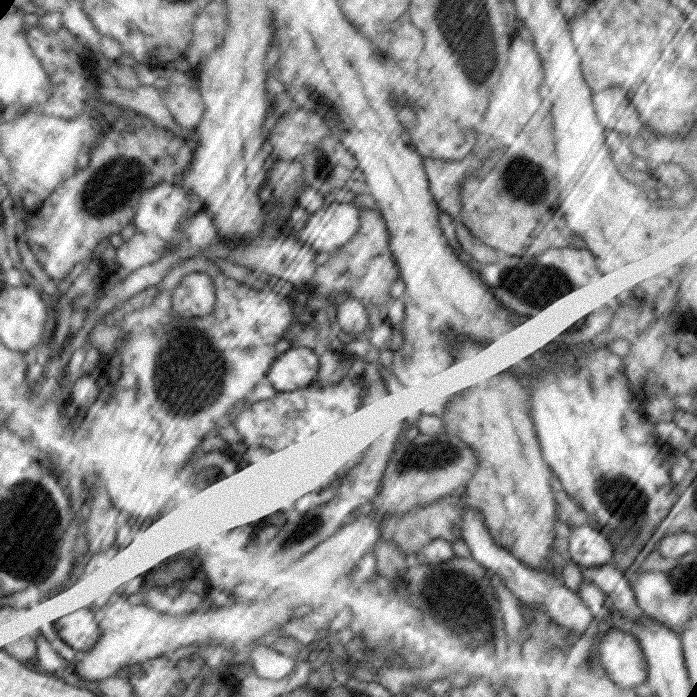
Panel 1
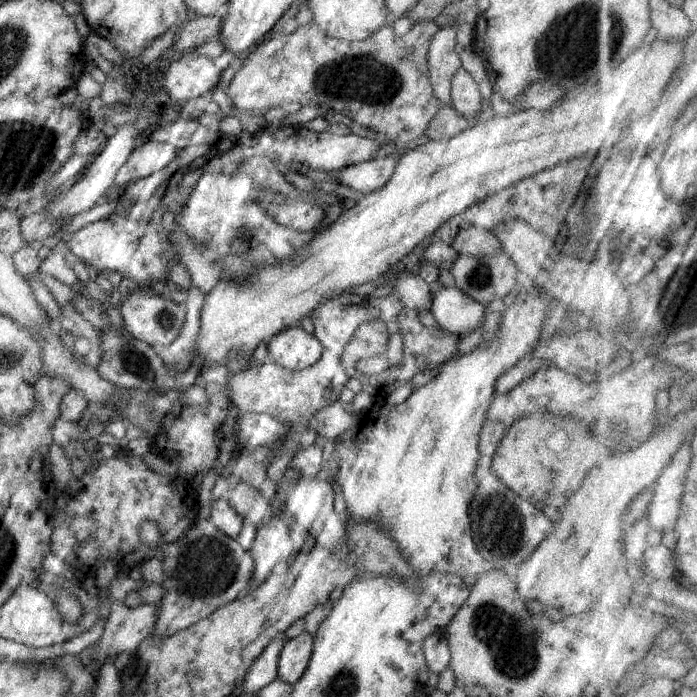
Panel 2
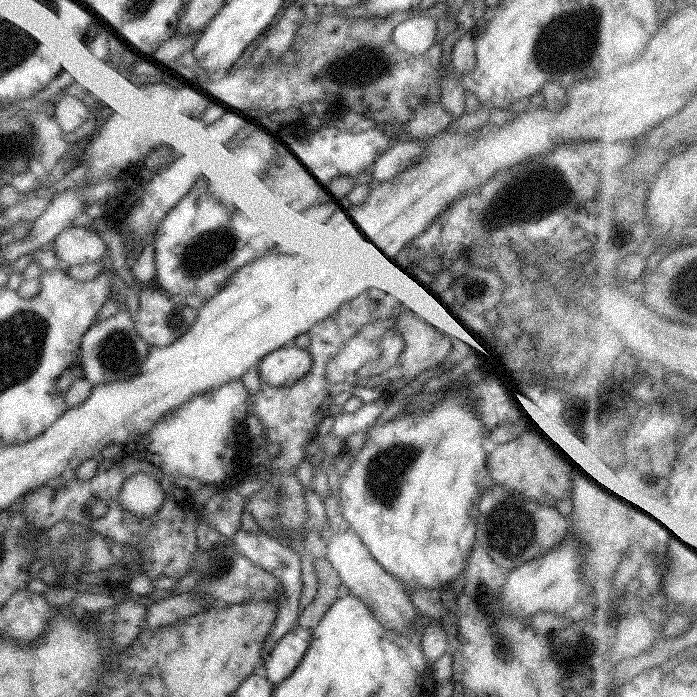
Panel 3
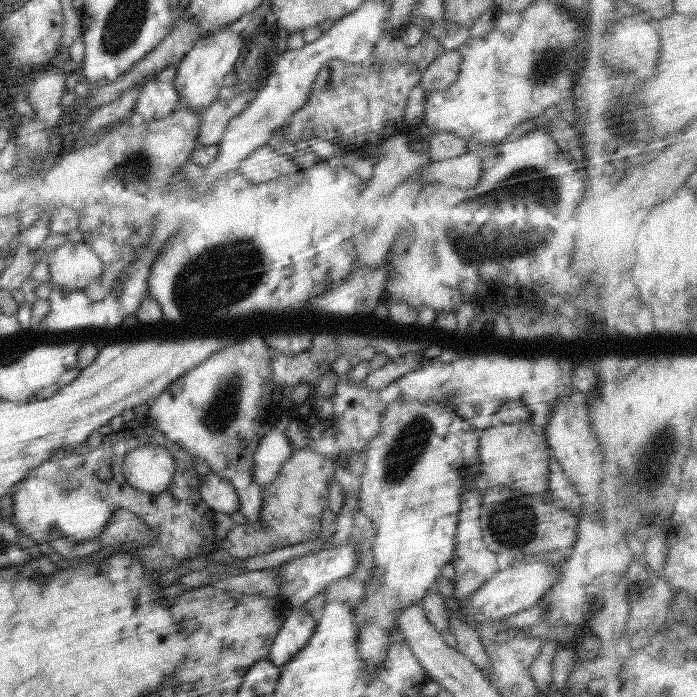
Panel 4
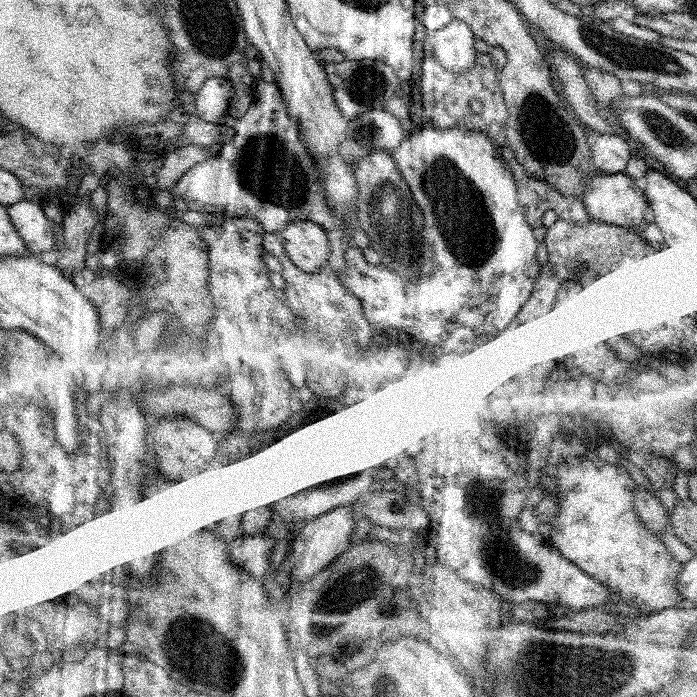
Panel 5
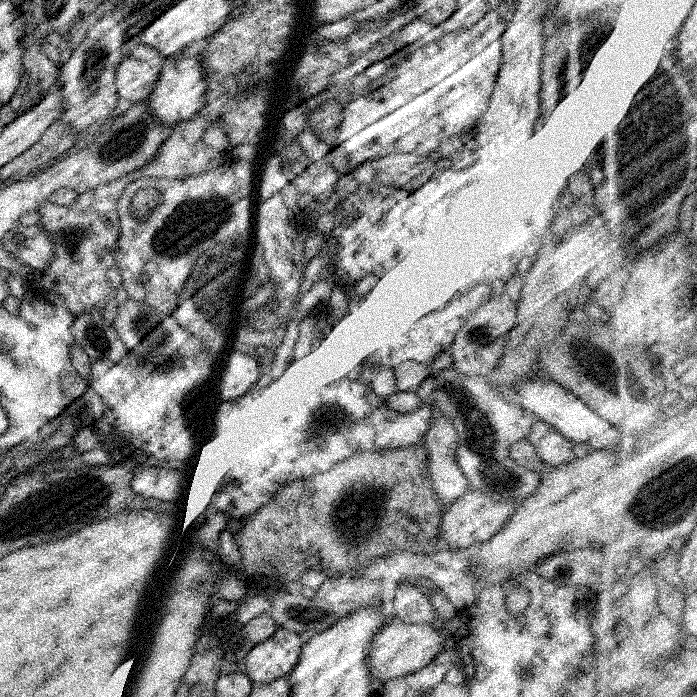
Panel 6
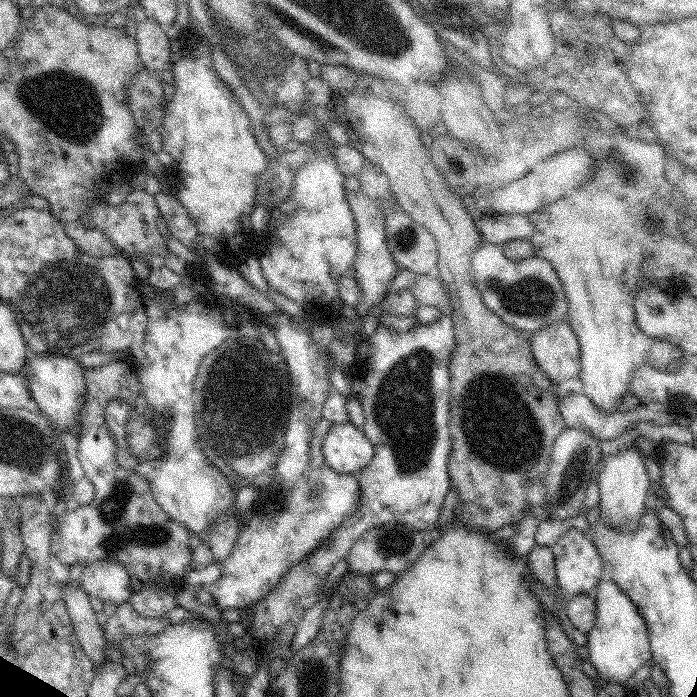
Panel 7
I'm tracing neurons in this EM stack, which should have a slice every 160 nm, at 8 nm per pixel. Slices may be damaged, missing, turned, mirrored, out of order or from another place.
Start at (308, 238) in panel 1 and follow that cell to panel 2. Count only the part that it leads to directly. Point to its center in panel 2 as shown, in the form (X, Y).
(456, 312)

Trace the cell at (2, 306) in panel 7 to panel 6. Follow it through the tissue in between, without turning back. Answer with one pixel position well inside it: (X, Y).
(197, 15)

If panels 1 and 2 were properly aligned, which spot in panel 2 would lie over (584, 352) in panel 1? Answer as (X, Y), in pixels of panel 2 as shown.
(470, 556)

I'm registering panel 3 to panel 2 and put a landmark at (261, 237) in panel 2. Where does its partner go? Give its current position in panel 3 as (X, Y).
(257, 244)

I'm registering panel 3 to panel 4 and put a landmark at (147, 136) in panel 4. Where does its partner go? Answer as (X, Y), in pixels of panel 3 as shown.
(171, 97)

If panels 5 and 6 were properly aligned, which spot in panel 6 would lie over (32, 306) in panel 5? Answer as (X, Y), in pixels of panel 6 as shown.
(359, 645)

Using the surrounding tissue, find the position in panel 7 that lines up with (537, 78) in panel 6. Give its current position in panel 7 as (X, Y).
(255, 30)

